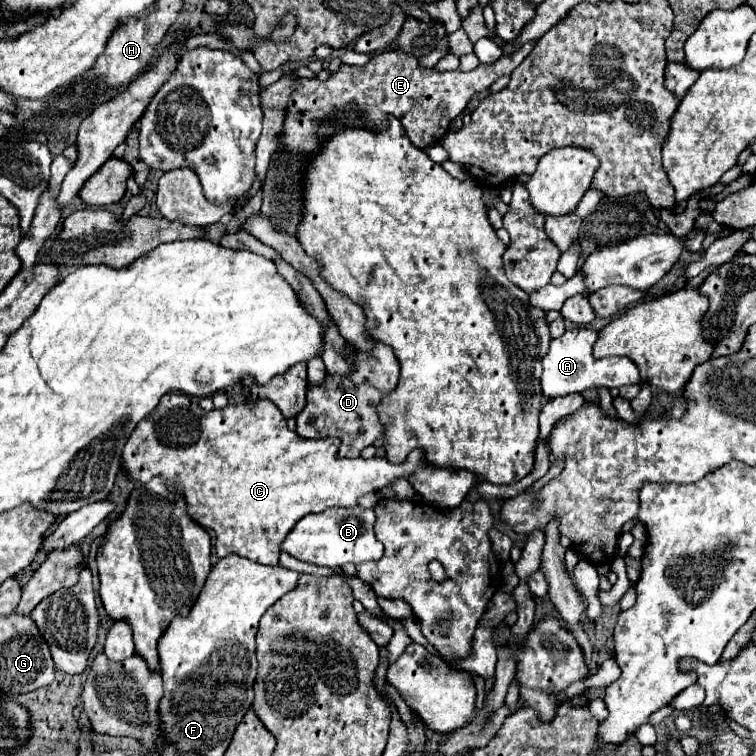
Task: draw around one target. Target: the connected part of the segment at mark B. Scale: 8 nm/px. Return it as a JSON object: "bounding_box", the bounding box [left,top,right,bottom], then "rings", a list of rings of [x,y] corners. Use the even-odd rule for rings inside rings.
{"bounding_box":[282,507,384,567],"rings":[[[356,507],[356,509],[326,509],[324,513],[310,513],[308,517],[302,517],[292,533],[282,541],[282,551],[288,551],[292,557],[322,565],[322,567],[342,567],[346,563],[366,563],[366,561],[378,561],[384,553],[384,545],[376,541],[374,535],[374,517],[376,513],[372,509]]]}

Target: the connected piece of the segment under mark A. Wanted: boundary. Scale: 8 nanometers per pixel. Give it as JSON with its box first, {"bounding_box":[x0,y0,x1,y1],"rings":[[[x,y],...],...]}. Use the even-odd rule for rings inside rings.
{"bounding_box":[542,327,640,397],"rings":[[[574,327],[566,331],[562,337],[550,341],[550,349],[542,359],[544,371],[542,371],[542,391],[546,397],[564,397],[570,393],[582,393],[584,389],[596,389],[600,385],[612,389],[612,387],[624,387],[640,383],[640,371],[636,369],[634,361],[622,359],[622,357],[606,357],[596,359],[592,357],[592,347],[598,341],[598,331],[588,327]]]}

